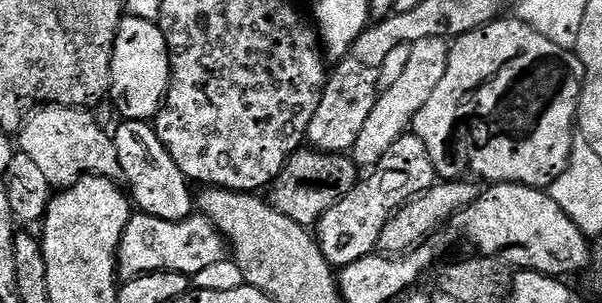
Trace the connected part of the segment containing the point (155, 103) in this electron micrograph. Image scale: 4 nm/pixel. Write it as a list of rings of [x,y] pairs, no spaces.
[[[123,17],[112,58],[109,101],[120,108],[123,119],[150,122],[157,118],[170,90],[170,49],[162,27],[152,19]]]

